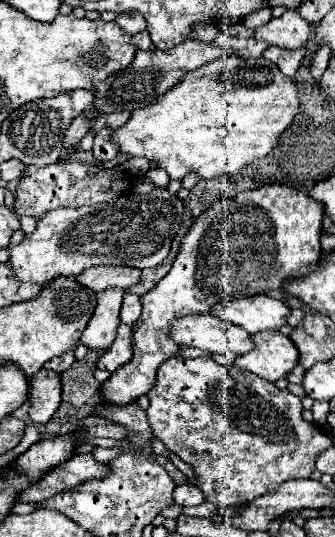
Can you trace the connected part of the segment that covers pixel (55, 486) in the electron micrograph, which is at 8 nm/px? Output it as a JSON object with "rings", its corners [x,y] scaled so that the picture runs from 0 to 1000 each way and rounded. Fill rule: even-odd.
{"rings":[[[224,845],[188,864],[134,879],[134,886],[99,898],[81,912],[51,924],[51,935],[128,935],[170,916],[194,916],[200,909],[224,909],[230,901],[278,890],[307,890],[325,883],[319,864],[284,860],[272,845]]]}

